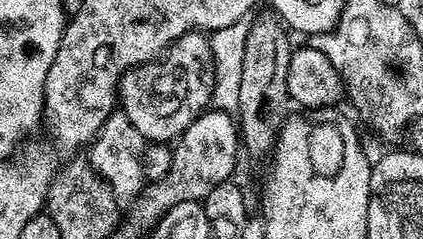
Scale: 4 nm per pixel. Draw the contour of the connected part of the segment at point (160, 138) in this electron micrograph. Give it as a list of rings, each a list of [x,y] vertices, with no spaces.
[[[194,31],[185,33],[174,41],[160,59],[145,61],[121,74],[116,100],[119,102],[120,112],[125,113],[127,119],[131,119],[131,127],[135,127],[135,131],[139,131],[139,135],[143,135],[146,142],[173,143],[187,131],[187,127],[191,127],[195,118],[210,108],[214,87],[215,69],[210,38],[204,32]]]

